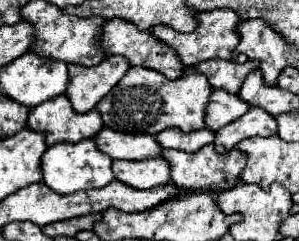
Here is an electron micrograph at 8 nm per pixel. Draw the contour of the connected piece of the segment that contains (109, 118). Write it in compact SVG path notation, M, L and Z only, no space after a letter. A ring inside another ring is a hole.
M130 67L122 81L98 103L104 125L122 133L158 135L168 127L194 131L206 127L206 107L212 87L202 73L184 73L180 79L170 81L160 71L146 67Z

